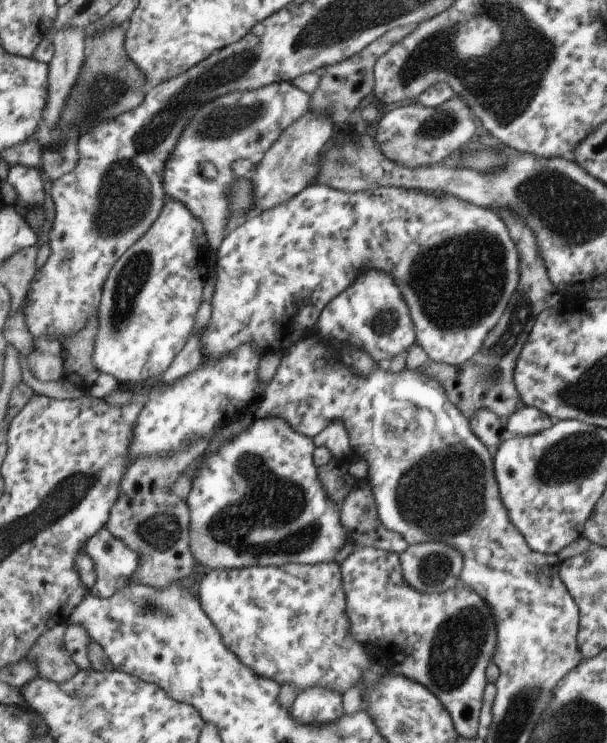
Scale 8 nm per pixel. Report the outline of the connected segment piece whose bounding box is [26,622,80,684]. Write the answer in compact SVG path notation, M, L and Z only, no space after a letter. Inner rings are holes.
M70 622L51 628L29 652L26 660L35 668L36 676L60 684L68 682L80 670L74 652L69 653L63 645L69 626Z

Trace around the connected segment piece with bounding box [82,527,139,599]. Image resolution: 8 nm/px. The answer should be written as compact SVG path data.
M106 527L101 528L94 536L89 538L82 552L93 560L97 572L96 582L89 592L92 596L103 599L108 598L115 592L122 592L139 563L137 553L127 547L123 541L112 536Z

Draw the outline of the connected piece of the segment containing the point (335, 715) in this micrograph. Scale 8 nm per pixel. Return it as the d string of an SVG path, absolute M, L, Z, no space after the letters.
M312 687L298 692L290 712L300 724L327 725L345 714L343 696L322 687Z

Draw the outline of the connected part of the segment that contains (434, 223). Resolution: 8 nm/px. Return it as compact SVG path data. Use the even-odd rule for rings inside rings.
M308 185L289 201L277 204L276 207L266 209L242 224L234 226L232 232L223 238L216 253L216 284L211 300L212 314L208 324L199 332L202 365L219 361L240 345L253 345L260 355L269 351L286 352L293 344L314 334L315 324L318 322L320 313L334 297L355 282L355 277L363 269L377 269L387 275L390 274L398 285L415 326L416 344L426 351L430 360L439 364L456 366L465 363L481 350L483 340L489 334L489 330L496 326L502 314L505 313L509 300L518 286L520 276L519 252L516 243L512 240L506 223L496 211L474 203L470 204L452 195L438 195L435 191L419 191L400 187L378 187L355 193L345 193L330 187L326 188L324 185Z

